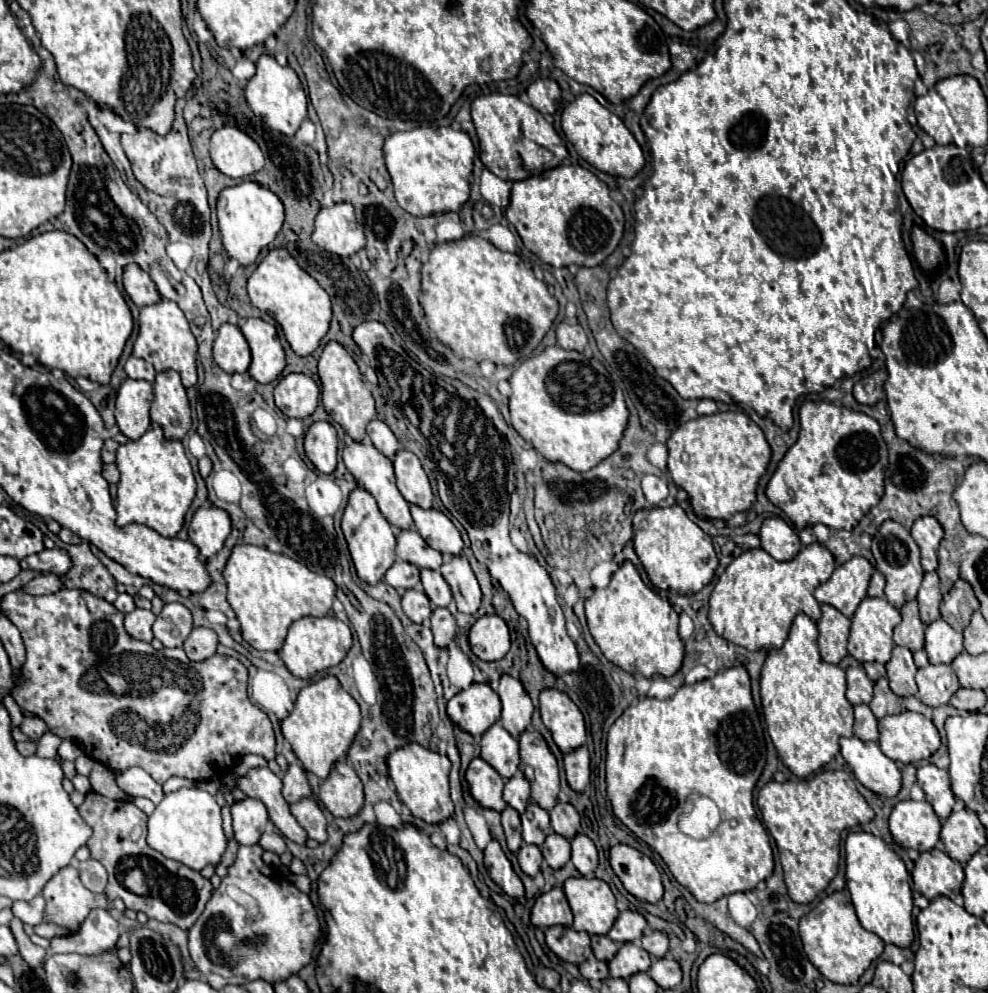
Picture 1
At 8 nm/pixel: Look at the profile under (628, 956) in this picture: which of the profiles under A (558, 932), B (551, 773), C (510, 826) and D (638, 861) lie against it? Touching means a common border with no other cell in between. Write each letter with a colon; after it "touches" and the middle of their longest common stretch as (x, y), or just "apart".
A: apart
B: apart
C: apart
D: apart

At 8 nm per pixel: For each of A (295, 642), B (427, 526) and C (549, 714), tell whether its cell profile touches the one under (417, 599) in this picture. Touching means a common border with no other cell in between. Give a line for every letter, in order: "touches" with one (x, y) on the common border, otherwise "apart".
A: apart
B: apart
C: apart

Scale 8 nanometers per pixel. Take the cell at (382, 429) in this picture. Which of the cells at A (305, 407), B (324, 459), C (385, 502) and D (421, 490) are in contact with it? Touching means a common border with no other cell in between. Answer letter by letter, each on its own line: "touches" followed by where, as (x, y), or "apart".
A: apart
B: apart
C: touches (378, 450)
D: touches (396, 453)

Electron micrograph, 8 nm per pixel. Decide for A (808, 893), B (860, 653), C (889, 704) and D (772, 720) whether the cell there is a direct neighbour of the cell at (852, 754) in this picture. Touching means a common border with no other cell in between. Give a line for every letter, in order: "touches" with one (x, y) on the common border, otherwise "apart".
A: touches (852, 774)
B: apart
C: apart
D: touches (839, 743)

